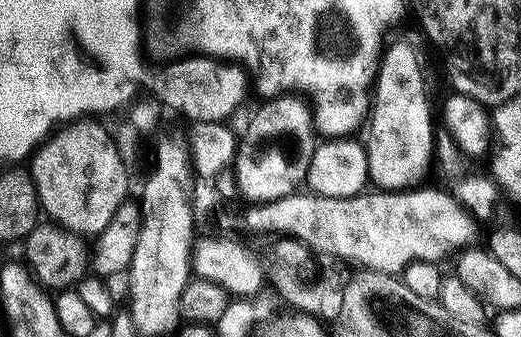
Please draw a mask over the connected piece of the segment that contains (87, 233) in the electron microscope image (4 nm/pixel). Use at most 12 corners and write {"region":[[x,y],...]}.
{"region":[[97,121],[42,144],[44,216],[81,239],[130,196],[122,150]]}

